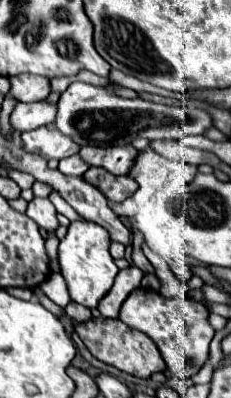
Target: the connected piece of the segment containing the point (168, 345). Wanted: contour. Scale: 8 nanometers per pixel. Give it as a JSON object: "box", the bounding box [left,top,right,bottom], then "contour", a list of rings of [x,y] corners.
{"box":[118,287,214,379],"contour":[[[140,287],[126,297],[118,319],[132,329],[144,331],[158,345],[166,367],[180,379],[196,375],[208,357],[208,345],[214,337],[214,329],[208,323],[208,309],[200,301],[188,297],[164,299],[160,293]]]}

